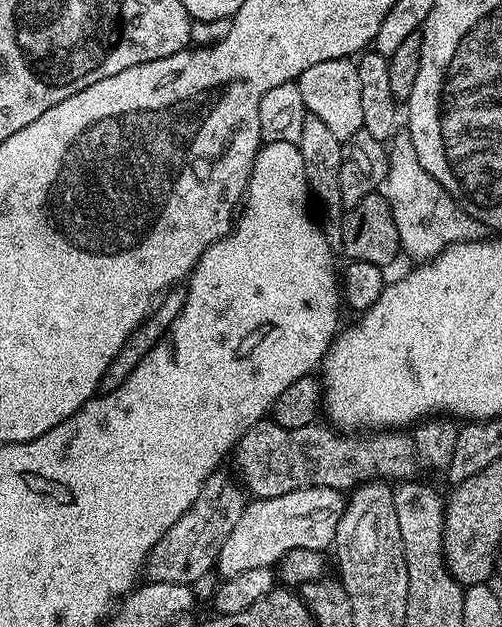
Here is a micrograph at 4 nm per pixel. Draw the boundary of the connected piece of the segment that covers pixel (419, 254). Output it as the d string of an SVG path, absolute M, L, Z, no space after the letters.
M406 130L396 131L389 144L385 195L393 210L393 222L397 222L399 246L404 253L411 252L415 262L430 262L447 249L448 244L459 244L463 240L477 240L481 226L463 209L421 166L417 150L413 150L411 134Z

